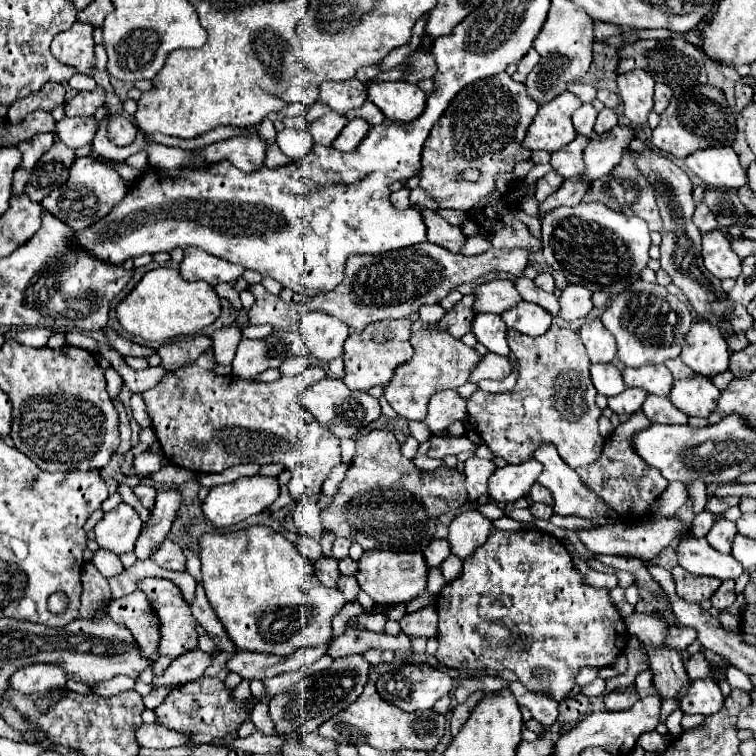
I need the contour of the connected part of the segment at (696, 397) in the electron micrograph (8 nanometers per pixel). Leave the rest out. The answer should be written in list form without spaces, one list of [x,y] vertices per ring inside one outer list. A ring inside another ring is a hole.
[[[700,375],[676,381],[670,391],[672,405],[682,409],[682,413],[688,417],[708,417],[714,411],[718,397],[720,391],[714,387],[714,383]]]

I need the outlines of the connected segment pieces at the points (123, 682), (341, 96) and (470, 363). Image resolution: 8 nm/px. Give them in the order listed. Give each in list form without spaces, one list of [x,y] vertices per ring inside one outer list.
[[[114,677],[106,683],[98,683],[98,685],[90,685],[90,689],[98,695],[104,695],[104,697],[112,697],[112,695],[118,695],[122,691],[132,691],[134,689],[134,681],[128,679],[128,677]]]
[[[354,79],[348,81],[326,81],[320,85],[320,101],[338,113],[346,113],[364,103],[364,83]]]
[[[438,323],[424,324],[420,330],[411,334],[410,344],[414,347],[414,355],[410,361],[402,363],[394,371],[390,385],[384,385],[384,397],[400,417],[424,421],[430,397],[438,391],[456,389],[464,385],[468,381],[470,371],[478,365],[482,357],[476,353],[476,349],[466,347],[446,329],[440,329]]]

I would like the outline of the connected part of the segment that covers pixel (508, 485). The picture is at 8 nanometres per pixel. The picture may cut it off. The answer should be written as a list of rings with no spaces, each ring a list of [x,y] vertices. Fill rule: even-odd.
[[[536,459],[496,469],[496,473],[488,481],[490,499],[496,503],[512,503],[524,497],[536,483],[540,473],[542,473],[542,463]]]

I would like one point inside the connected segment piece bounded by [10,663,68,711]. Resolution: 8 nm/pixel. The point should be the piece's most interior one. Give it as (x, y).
(37, 680)

